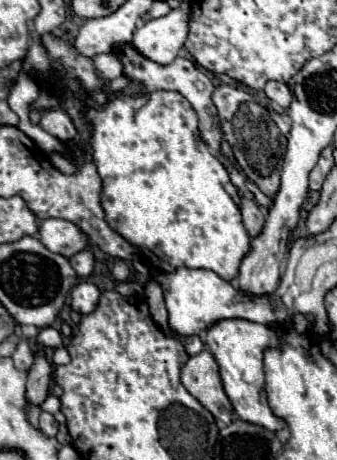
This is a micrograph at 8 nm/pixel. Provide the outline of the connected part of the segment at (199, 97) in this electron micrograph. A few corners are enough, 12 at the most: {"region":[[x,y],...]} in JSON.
{"region":[[130,43],[116,51],[124,77],[144,93],[184,95],[200,135],[220,157],[214,85],[192,61],[158,65]]}

